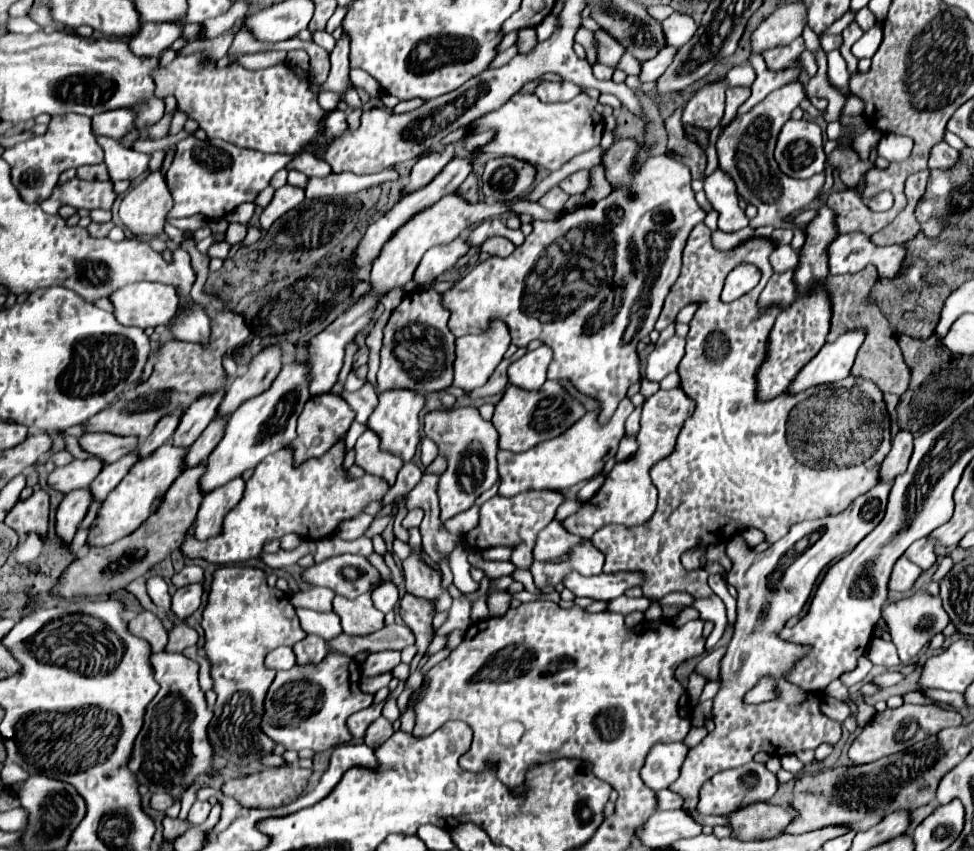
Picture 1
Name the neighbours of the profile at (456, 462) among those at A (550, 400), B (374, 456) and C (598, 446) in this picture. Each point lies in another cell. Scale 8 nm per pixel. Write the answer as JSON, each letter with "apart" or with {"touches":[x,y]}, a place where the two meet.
{"A":{"touches":[497,432]},"B":"apart","C":{"touches":[497,466]}}

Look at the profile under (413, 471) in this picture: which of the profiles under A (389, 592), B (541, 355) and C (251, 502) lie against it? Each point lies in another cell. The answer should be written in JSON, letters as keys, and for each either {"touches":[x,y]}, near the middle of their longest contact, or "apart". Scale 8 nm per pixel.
{"A":"apart","B":"apart","C":{"touches":[385,494]}}

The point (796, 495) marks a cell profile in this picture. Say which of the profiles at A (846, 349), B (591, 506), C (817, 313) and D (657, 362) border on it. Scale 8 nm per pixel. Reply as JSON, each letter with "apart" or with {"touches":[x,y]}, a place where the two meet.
{"A":{"touches":[796,393]},"B":{"touches":[653,466]},"C":{"touches":[761,363]},"D":{"touches":[683,354]}}

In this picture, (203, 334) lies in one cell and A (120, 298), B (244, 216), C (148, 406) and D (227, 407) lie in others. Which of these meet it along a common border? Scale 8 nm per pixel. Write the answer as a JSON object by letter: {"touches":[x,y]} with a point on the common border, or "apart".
{"A":{"touches":[174,317]},"B":"apart","C":{"touches":[210,326]},"D":"apart"}

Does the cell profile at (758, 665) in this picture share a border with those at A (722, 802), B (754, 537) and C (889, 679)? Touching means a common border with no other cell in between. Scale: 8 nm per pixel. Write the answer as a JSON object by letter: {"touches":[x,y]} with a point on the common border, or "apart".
{"A":{"touches":[715,774]},"B":{"touches":[745,540]},"C":"apart"}

